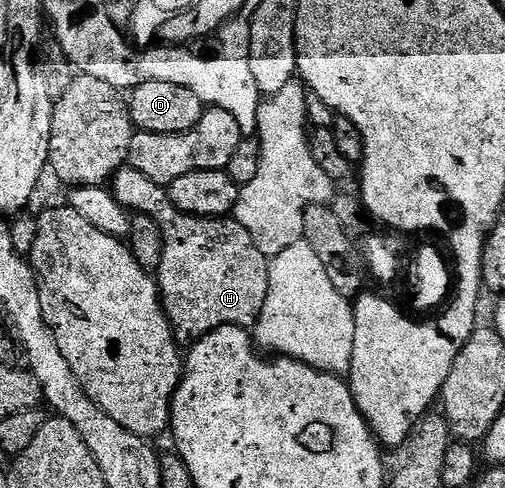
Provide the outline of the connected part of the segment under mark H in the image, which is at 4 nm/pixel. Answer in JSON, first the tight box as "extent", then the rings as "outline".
{"extent":[111,166,269,345],"outline":[[[128,166],[115,173],[111,191],[130,213],[153,219],[163,234],[163,262],[155,279],[178,345],[192,345],[195,338],[223,326],[252,329],[263,314],[263,302],[267,302],[269,260],[236,218],[187,214],[173,205],[162,185]]]}

